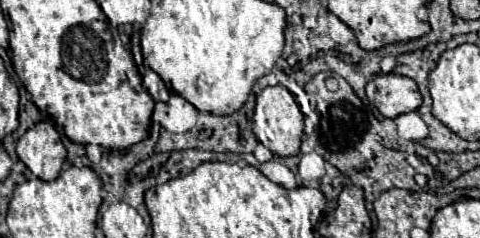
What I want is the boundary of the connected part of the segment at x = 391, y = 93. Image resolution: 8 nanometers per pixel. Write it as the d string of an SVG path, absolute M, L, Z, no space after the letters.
M378 73L372 81L366 85L366 95L372 105L378 107L378 111L384 117L398 117L400 113L410 113L420 107L420 93L416 83L410 77L388 73Z

